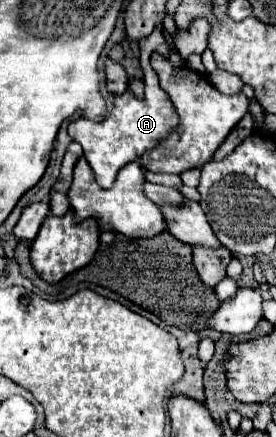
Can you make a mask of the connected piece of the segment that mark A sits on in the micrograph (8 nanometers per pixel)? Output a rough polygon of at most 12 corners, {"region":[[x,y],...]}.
{"region":[[162,29],[139,42],[144,99],[126,91],[102,121],[68,135],[100,187],[164,141],[178,117],[149,56],[170,55]]}

